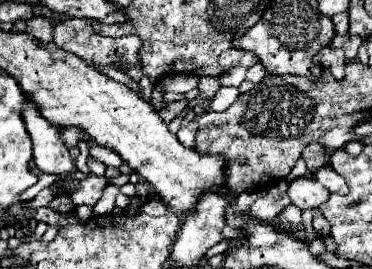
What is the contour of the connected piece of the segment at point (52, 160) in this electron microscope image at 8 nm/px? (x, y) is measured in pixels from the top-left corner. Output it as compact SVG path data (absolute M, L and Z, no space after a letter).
M29 99L23 109L23 121L33 141L35 165L43 173L53 173L61 177L69 171L75 171L75 163L69 157L69 149L65 149L61 141L61 127L55 127L53 123L45 121L45 117L37 113L37 105L33 105L33 101Z

